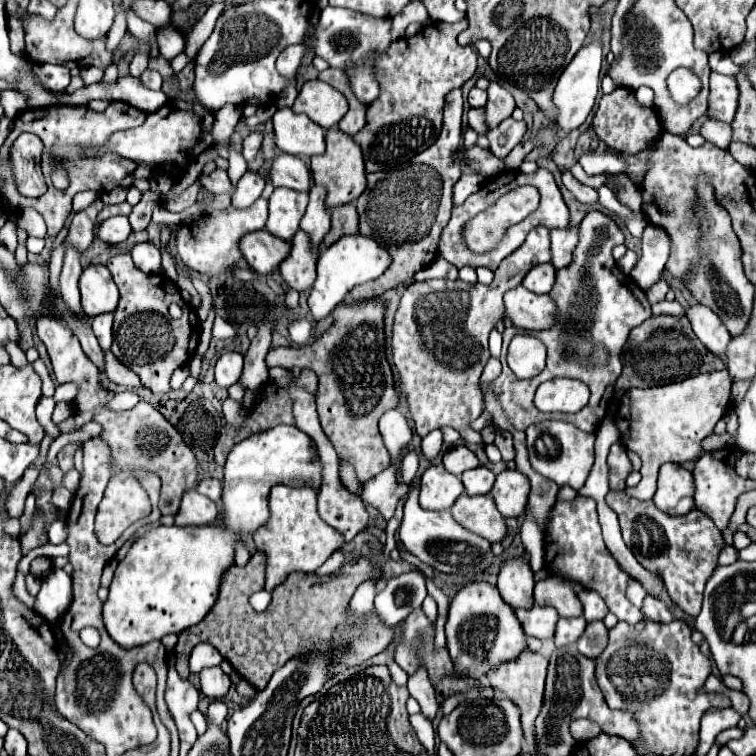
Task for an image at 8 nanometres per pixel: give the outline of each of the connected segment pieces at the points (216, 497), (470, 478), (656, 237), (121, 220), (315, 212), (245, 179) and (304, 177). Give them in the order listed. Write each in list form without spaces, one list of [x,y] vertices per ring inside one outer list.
[[[201,479],[195,489],[197,489],[201,495],[209,497],[211,501],[215,501],[217,505],[221,505],[221,489],[223,489],[223,485],[221,485],[219,479]]]
[[[475,467],[471,471],[465,471],[461,479],[469,495],[485,495],[495,483],[495,473],[487,467]]]
[[[647,225],[643,231],[643,253],[637,265],[631,269],[631,279],[643,289],[649,291],[663,273],[663,267],[669,257],[669,235],[663,229],[655,229],[653,225]]]
[[[111,217],[103,221],[101,227],[97,229],[97,237],[109,245],[123,243],[129,237],[129,233],[131,233],[131,225],[127,217]]]
[[[313,185],[309,191],[309,207],[301,219],[301,229],[309,235],[311,245],[317,249],[323,243],[325,233],[329,231],[331,213],[325,209],[325,189]]]
[[[247,171],[239,179],[239,183],[237,183],[237,189],[235,189],[233,197],[231,197],[231,205],[235,209],[247,209],[247,207],[251,207],[261,197],[263,187],[265,187],[265,181],[257,173]]]
[[[277,155],[271,163],[269,169],[269,181],[273,187],[289,187],[295,191],[309,191],[311,187],[311,177],[307,165],[293,155]]]

